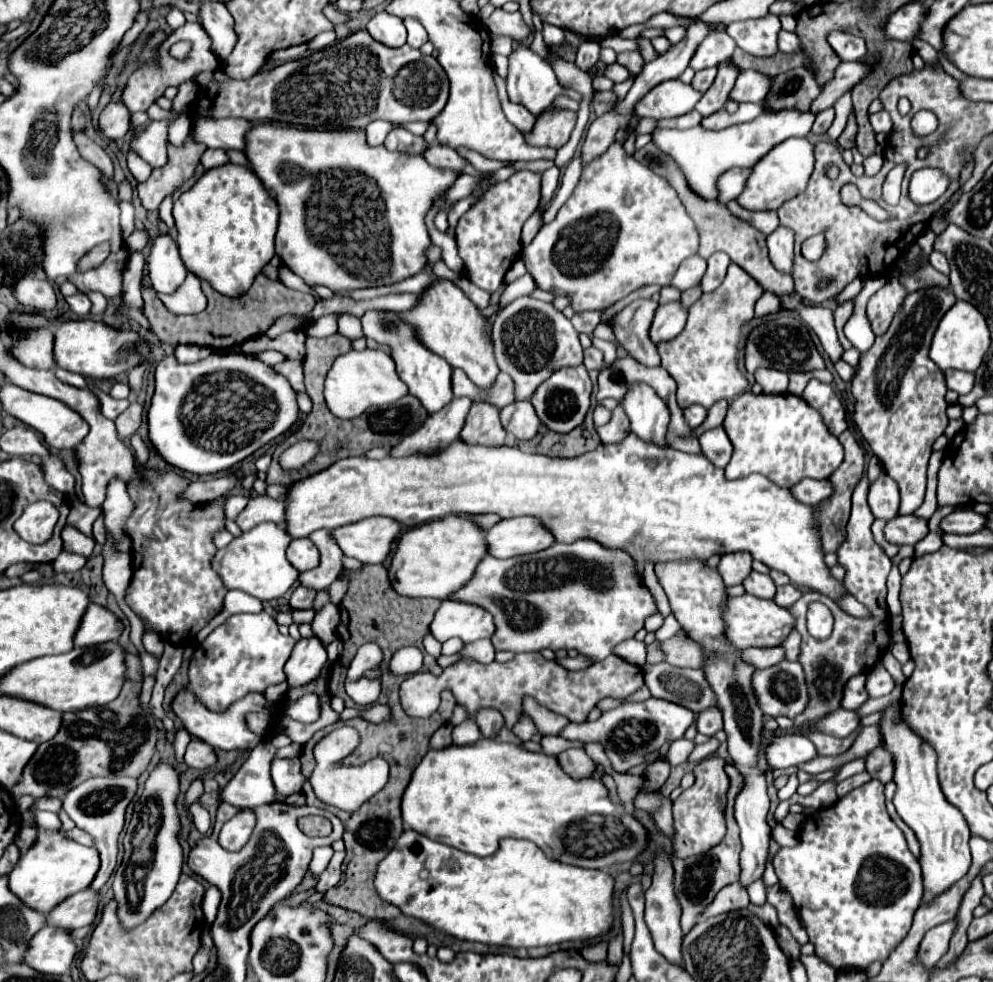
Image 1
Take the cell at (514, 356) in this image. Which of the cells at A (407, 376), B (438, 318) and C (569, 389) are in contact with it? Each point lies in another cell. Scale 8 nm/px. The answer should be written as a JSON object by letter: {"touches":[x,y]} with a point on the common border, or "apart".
{"A":"apart","B":{"touches":[494,349]},"C":{"touches":[551,373]}}

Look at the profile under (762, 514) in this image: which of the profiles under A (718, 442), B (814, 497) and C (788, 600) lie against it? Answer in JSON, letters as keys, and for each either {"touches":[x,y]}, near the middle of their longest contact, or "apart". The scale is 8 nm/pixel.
{"A":{"touches":[711,462]},"B":{"touches":[800,500]},"C":{"touches":[795,584]}}

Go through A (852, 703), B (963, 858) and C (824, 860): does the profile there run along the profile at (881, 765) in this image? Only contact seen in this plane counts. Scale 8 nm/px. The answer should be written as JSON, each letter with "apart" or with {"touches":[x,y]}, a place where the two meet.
{"A":"apart","B":{"touches":[892,761]},"C":{"touches":[879,780]}}

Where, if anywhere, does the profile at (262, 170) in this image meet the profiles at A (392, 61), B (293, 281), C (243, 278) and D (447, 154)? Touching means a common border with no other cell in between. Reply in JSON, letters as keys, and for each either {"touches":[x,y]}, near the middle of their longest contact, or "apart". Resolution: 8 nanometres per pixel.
{"A":{"touches":[307,127]},"B":{"touches":[296,274]},"C":{"touches":[274,199]},"D":{"touches":[440,167]}}

